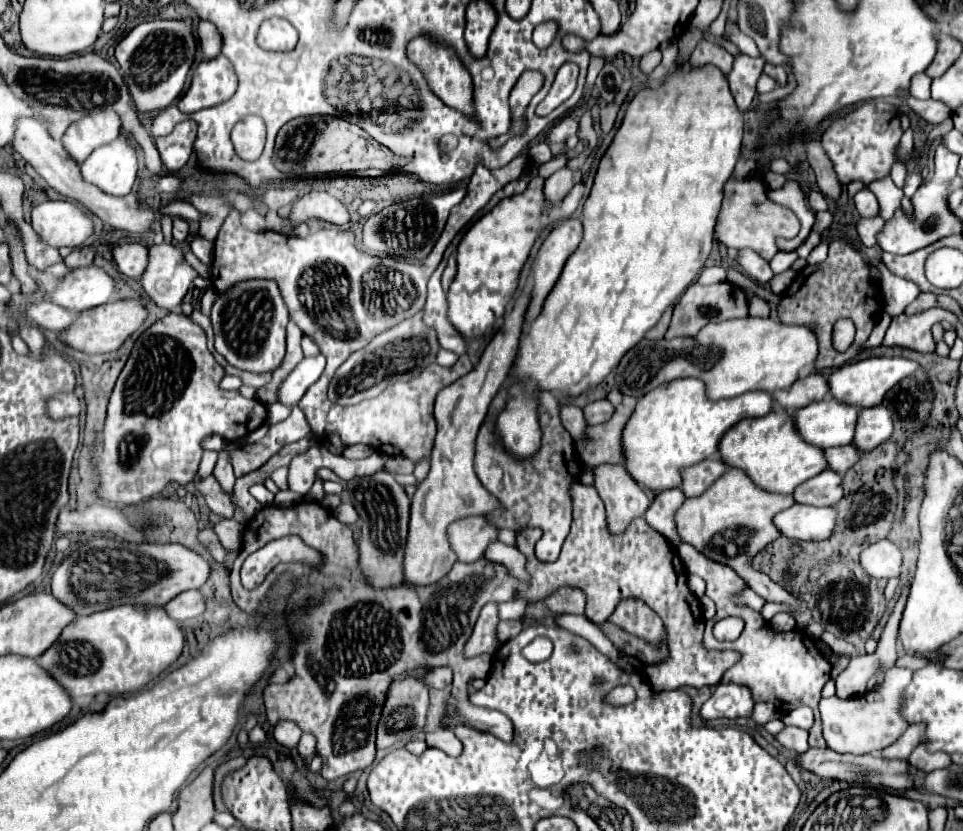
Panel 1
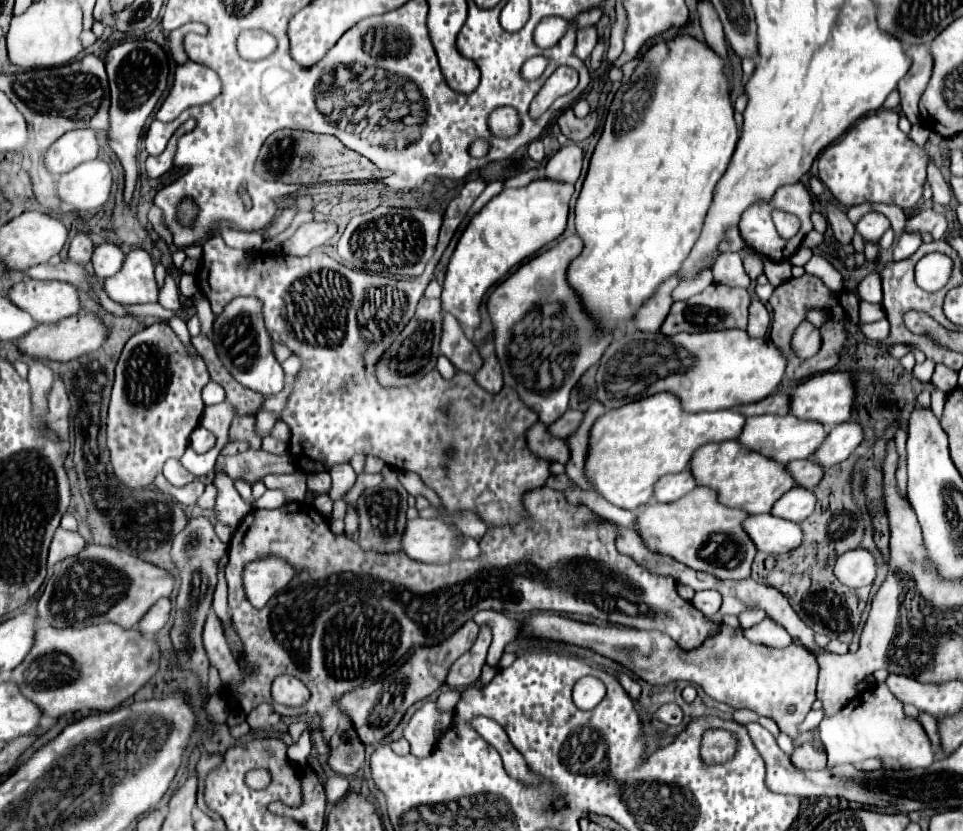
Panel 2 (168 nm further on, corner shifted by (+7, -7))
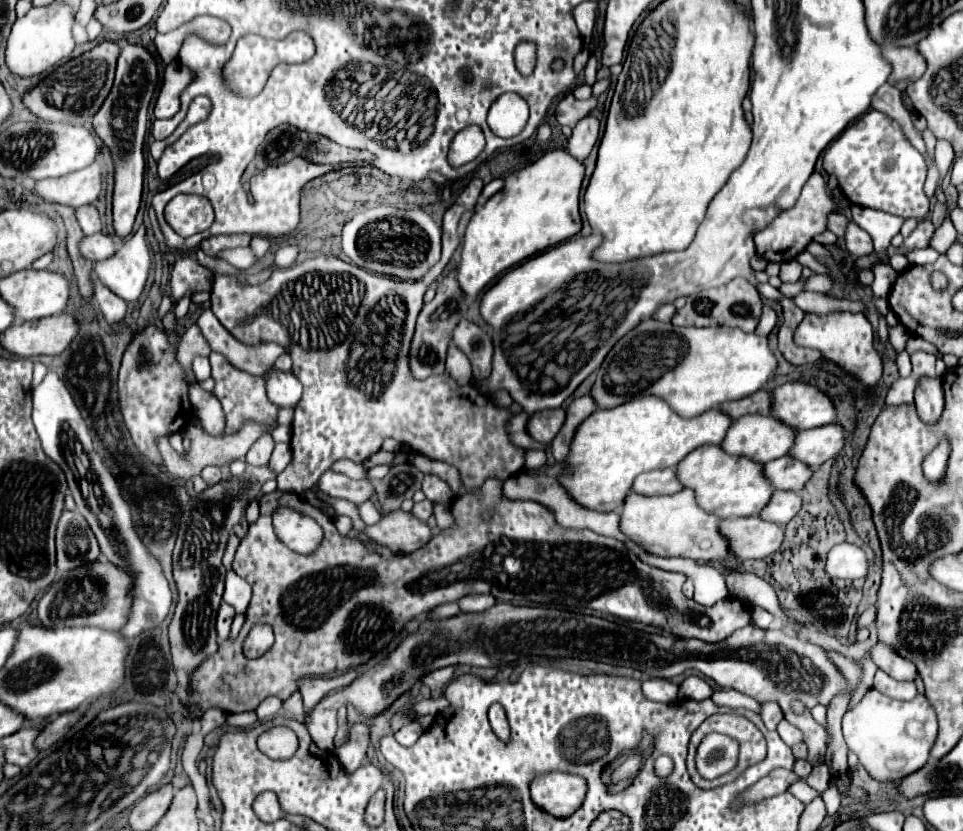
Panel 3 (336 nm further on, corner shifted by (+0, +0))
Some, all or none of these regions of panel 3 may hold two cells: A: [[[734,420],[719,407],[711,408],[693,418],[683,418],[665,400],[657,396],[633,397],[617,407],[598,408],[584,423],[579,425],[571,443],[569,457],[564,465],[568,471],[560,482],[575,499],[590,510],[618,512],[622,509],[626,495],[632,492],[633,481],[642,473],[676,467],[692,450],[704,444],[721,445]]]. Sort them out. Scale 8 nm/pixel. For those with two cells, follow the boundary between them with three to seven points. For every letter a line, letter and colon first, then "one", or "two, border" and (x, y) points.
A: one

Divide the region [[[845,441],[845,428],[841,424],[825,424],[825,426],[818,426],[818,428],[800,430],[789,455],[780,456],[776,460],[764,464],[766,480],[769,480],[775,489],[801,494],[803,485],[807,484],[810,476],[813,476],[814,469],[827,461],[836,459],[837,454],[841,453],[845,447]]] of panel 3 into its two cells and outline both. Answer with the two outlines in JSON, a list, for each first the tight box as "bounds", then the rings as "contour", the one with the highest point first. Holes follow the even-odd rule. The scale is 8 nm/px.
[{"bounds":[789,424,845,469],"contour":[[[825,424],[818,428],[800,430],[789,455],[815,469],[836,459],[837,454],[845,447],[845,441],[845,428],[841,424]]]},{"bounds":[765,455,814,494],"contour":[[[790,455],[780,456],[765,465],[766,480],[775,489],[793,491],[801,494],[803,485],[807,484],[814,469]]]}]

